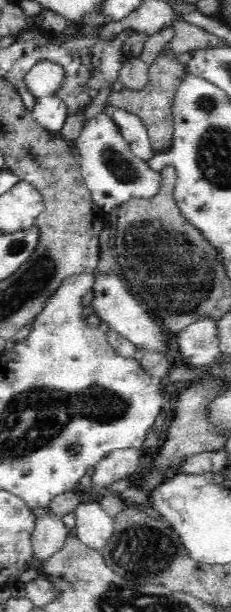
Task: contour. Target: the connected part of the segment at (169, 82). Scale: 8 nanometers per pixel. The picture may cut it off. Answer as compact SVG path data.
M159 53L149 68L149 80L147 86L141 89L131 89L125 87L116 92L111 90L107 102L110 106L115 106L125 110L140 118L148 131L151 146L157 155L167 154L171 148L174 132L173 104L175 90L181 78L187 74L187 65L177 60L177 55L171 53Z

